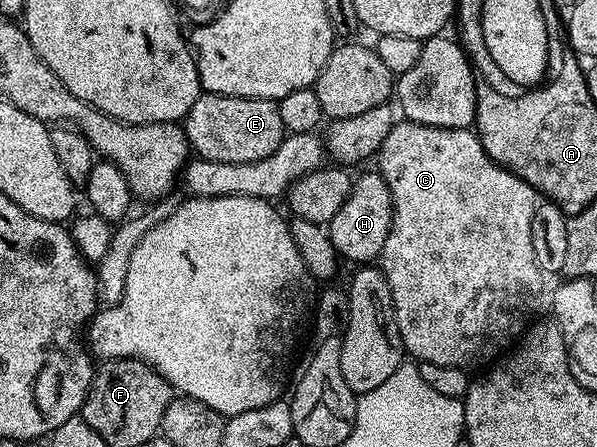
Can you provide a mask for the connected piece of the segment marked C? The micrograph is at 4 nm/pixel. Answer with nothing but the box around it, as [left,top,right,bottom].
[376,121,544,369]

